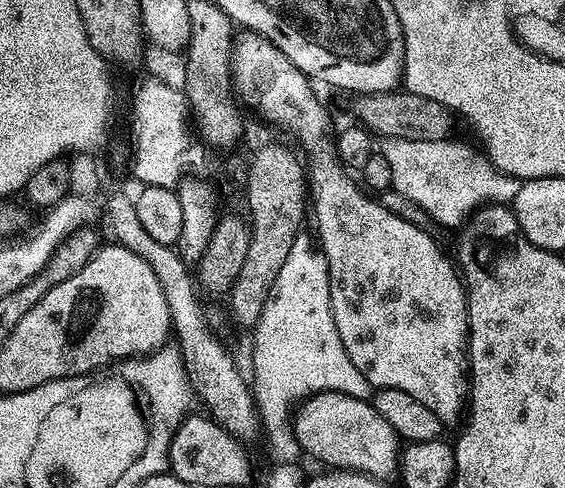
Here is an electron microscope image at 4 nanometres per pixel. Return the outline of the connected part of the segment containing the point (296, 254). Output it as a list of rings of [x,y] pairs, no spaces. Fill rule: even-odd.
[[[300,233],[293,241],[289,257],[285,257],[285,265],[281,265],[281,273],[277,273],[277,281],[267,298],[263,316],[253,328],[253,394],[265,439],[267,435],[282,464],[295,463],[301,455],[292,423],[293,408],[296,405],[321,391],[336,391],[366,400],[370,400],[373,395],[371,383],[365,381],[357,365],[349,361],[349,353],[345,353],[345,345],[341,345],[341,337],[331,312],[327,258],[305,235]]]

